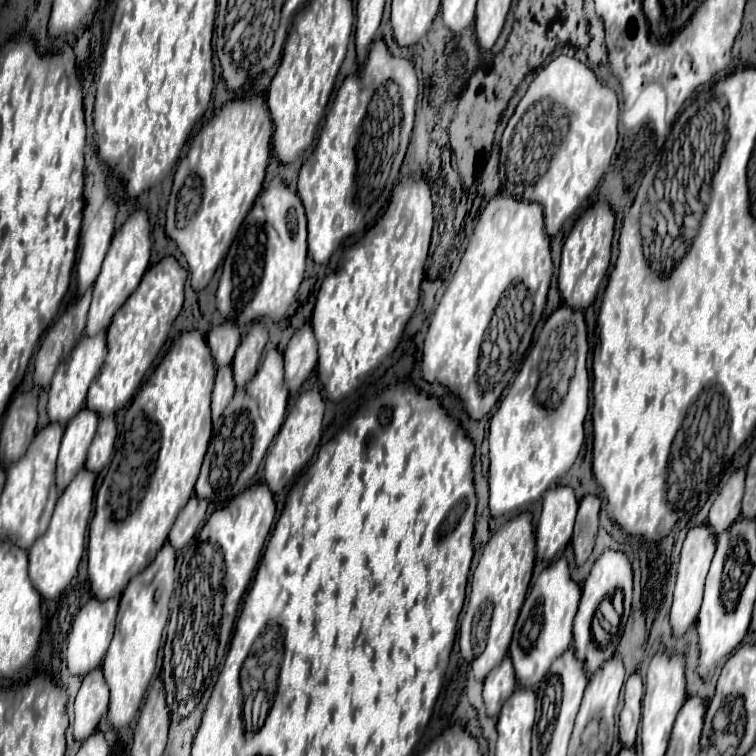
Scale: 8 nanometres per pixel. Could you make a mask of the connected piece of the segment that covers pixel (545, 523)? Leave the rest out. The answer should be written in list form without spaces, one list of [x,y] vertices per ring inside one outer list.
[[[559,485],[543,495],[543,509],[537,525],[537,559],[553,561],[571,541],[577,513],[577,499],[569,485]]]

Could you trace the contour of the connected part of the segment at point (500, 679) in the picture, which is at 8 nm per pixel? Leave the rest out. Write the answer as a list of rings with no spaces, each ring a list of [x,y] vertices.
[[[505,655],[505,659],[485,677],[483,699],[487,705],[487,713],[497,717],[501,705],[515,691],[515,687],[517,687],[517,679],[515,679],[515,673],[511,667],[511,659],[509,659],[509,655]]]

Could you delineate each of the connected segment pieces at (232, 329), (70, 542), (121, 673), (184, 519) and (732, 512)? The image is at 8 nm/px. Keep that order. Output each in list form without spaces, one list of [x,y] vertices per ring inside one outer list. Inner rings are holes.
[[[225,321],[223,325],[213,327],[207,333],[207,345],[211,349],[211,355],[213,355],[217,367],[231,365],[235,349],[239,345],[239,339],[241,339],[239,327],[235,323],[229,323],[229,321]]]
[[[81,469],[73,477],[69,487],[59,495],[45,535],[41,535],[29,549],[29,579],[43,599],[59,597],[63,589],[71,583],[71,579],[77,575],[77,565],[83,557],[85,531],[93,511],[93,487],[95,487],[93,471]]]
[[[165,543],[157,553],[157,557],[153,559],[153,563],[145,567],[145,571],[135,575],[121,593],[117,631],[109,645],[117,647],[117,655],[105,655],[101,665],[105,681],[111,689],[107,717],[117,729],[123,729],[133,721],[133,717],[137,715],[143,703],[143,695],[153,679],[161,635],[169,617],[169,601],[173,595],[173,585],[175,585],[175,549],[169,543]]]
[[[193,495],[193,499],[189,499],[189,503],[181,509],[181,515],[177,515],[169,531],[169,543],[175,549],[181,551],[205,525],[207,505],[209,505],[207,499],[197,499],[197,495]]]
[[[737,469],[727,483],[721,487],[717,499],[709,509],[709,527],[719,535],[721,531],[729,529],[733,521],[741,513],[741,497],[743,497],[743,481],[745,469]]]

